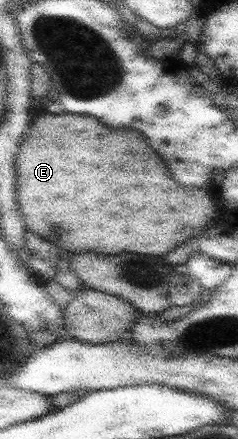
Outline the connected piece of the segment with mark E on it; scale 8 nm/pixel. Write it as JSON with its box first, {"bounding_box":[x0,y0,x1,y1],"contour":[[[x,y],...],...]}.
{"bounding_box":[17,114,217,256],"contour":[[[41,114],[39,118],[32,120],[28,128],[29,132],[23,137],[19,154],[17,154],[17,200],[23,212],[26,228],[35,234],[43,236],[50,243],[53,242],[59,248],[65,248],[69,254],[79,254],[87,250],[95,250],[99,254],[119,254],[119,252],[135,252],[135,254],[153,254],[163,256],[171,252],[175,246],[183,244],[187,238],[199,234],[203,236],[203,227],[212,225],[217,216],[217,204],[213,200],[214,190],[195,190],[195,188],[183,188],[175,184],[171,178],[171,172],[167,170],[167,164],[153,152],[147,138],[141,132],[135,130],[121,130],[113,132],[93,116],[71,116],[71,114]]]}

